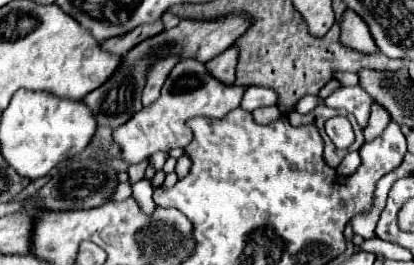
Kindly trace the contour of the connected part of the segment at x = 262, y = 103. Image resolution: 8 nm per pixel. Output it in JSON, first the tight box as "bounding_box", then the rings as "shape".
{"bounding_box":[241,87,277,111],"shape":[[[249,87],[241,101],[241,109],[245,111],[255,111],[259,107],[269,107],[269,105],[277,105],[277,93],[267,87]]]}

